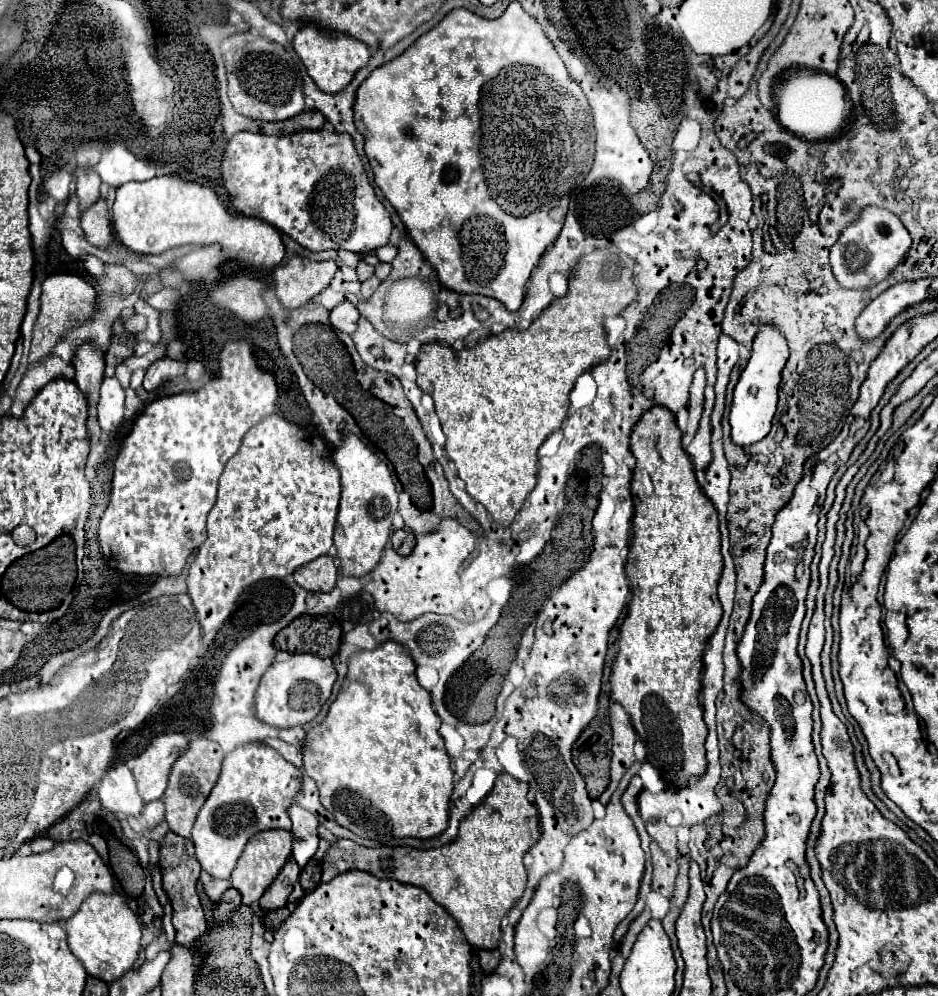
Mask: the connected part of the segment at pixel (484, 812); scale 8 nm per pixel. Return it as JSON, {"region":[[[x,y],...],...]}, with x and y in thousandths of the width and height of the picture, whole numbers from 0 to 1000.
{"region":[[[535,775],[529,781],[529,787],[518,803],[514,803],[499,821],[490,825],[489,835],[484,845],[465,853],[448,855],[439,851],[388,851],[375,843],[360,843],[356,845],[343,865],[343,886],[352,886],[356,880],[371,876],[371,873],[388,873],[403,882],[424,884],[429,888],[441,888],[452,892],[475,916],[488,926],[490,934],[495,936],[497,944],[516,954],[527,954],[533,946],[533,926],[542,918],[542,914],[552,906],[561,892],[561,871],[559,871],[559,857],[576,843],[574,831],[574,813],[563,803],[563,787],[546,781],[544,777]]]}

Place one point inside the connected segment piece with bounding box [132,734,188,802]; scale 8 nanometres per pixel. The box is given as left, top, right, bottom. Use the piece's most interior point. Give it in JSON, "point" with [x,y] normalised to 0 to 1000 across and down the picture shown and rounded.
{"point":[161,771]}

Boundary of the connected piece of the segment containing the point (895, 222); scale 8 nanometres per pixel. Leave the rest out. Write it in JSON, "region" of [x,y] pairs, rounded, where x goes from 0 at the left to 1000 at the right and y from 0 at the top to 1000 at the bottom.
{"region":[[[925,207],[921,209],[919,217],[908,227],[904,227],[893,243],[885,249],[887,273],[898,289],[930,289],[959,265],[970,247],[972,239],[955,215],[945,209]]]}

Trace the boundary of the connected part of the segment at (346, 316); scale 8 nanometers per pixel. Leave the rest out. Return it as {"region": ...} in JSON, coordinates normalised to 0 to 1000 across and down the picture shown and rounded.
{"region":[[[365,303],[356,311],[352,311],[352,323],[354,323],[354,327],[358,331],[362,331],[362,333],[369,333],[369,335],[380,333],[382,319],[384,319],[384,315],[382,315],[380,307],[373,305],[373,303]]]}

